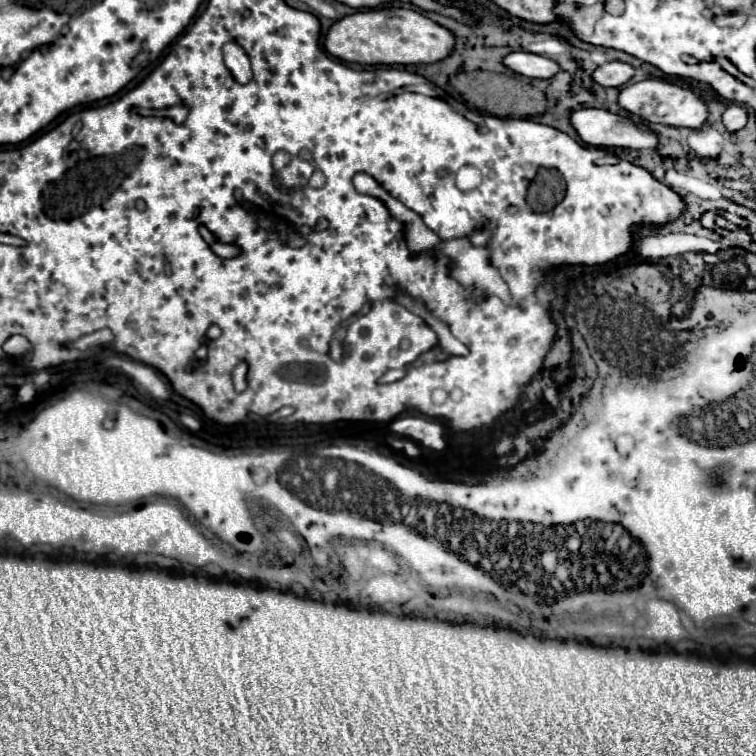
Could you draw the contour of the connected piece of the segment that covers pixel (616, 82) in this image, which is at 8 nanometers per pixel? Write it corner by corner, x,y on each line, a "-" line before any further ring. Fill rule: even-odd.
612,61
594,71
594,81
602,87
622,87
636,75
636,69
622,61

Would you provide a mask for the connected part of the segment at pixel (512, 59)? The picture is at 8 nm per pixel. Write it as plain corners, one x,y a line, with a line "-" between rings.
518,51
510,53
504,59
504,65
510,67
514,73
524,75
524,77
538,77
538,79
550,79
560,71
560,65
548,57

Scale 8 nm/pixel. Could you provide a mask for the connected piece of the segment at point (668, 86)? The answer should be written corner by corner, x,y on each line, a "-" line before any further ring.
644,79
630,87
624,87
620,91
618,103
626,111
646,119
648,123
664,123
664,125
688,127
688,129
696,129
696,131
702,129
702,125
708,121
708,115
710,115
708,105
702,101
702,97
698,93
694,93
690,87
680,87
680,85
664,81
664,79

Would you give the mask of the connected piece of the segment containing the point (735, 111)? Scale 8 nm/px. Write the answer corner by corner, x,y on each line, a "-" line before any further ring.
732,103
726,111
724,111
724,115
722,115
722,121
724,121
724,125
726,125
726,129
728,131
738,131
738,129
742,129
746,123
748,123
748,113
746,113
746,109
742,107
742,105
738,105
738,103

